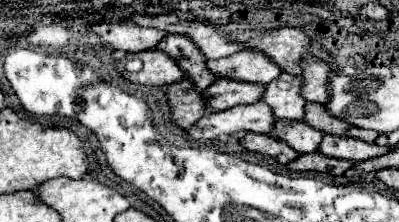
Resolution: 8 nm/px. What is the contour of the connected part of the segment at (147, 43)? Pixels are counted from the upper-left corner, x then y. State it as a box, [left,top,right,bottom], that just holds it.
[92,23,168,51]

